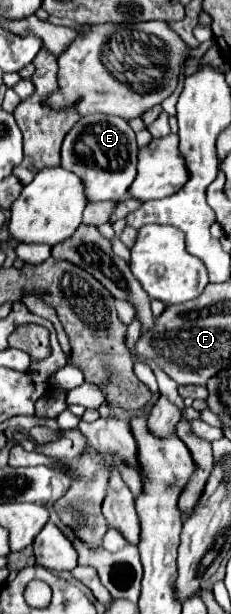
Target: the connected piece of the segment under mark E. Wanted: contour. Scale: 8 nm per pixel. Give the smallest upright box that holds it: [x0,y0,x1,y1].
[61,116,137,202]

